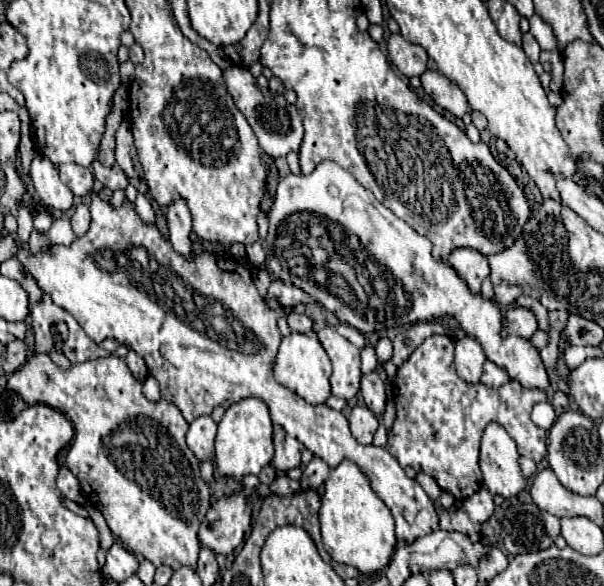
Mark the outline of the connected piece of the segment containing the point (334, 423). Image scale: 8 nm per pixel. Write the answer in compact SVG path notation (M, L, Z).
M93 193L91 199L93 201L89 207L93 221L83 237L79 237L69 247L53 245L51 253L41 251L37 255L31 255L23 247L19 247L17 259L37 279L39 287L51 295L53 303L69 311L95 343L101 343L103 339L111 337L127 345L129 349L135 349L145 359L149 375L159 381L163 399L175 403L189 423L201 415L211 415L211 411L225 399L233 403L245 397L263 399L271 409L271 419L279 423L287 431L287 435L299 439L315 457L323 459L331 469L337 467L343 459L349 459L359 465L359 469L367 475L375 495L389 507L395 519L397 539L413 543L413 539L419 539L429 531L439 529L433 501L415 479L409 479L405 475L405 471L401 469L397 459L389 455L389 451L385 451L383 447L357 443L349 431L349 423L343 413L327 405L313 407L305 403L305 399L301 399L297 393L275 381L273 365L283 335L277 327L277 311L269 309L267 303L259 297L259 291L249 271L231 271L231 265L225 259L215 257L195 237L191 237L191 243L195 243L193 249L197 249L197 255L193 259L187 259L173 249L171 241L165 239L153 223L149 225L141 221L131 201L125 201L121 207L113 207L107 201L101 201L97 193Z

